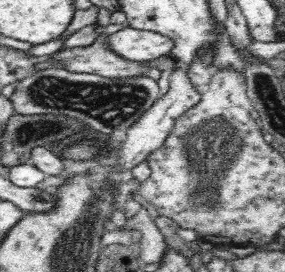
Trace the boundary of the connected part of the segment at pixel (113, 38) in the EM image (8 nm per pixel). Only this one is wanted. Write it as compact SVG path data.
M132 26L109 35L108 44L114 52L133 62L170 56L174 49L174 41L170 37L152 30L134 29Z

